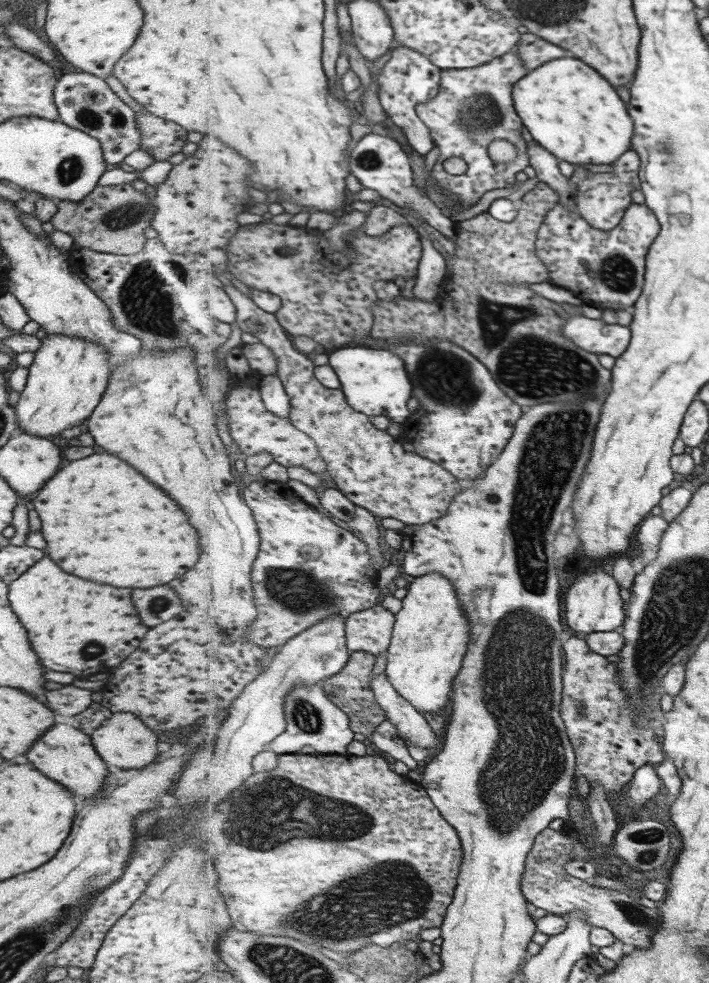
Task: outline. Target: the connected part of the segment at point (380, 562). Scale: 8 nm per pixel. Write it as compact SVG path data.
M357 505L357 516L353 520L344 521L346 526L360 533L361 540L369 545L369 552L372 554L374 565L379 568L383 567L389 558L388 554L381 553L379 548L379 540L381 540L381 532L379 532L379 524L377 517L370 510L363 508L363 505Z

